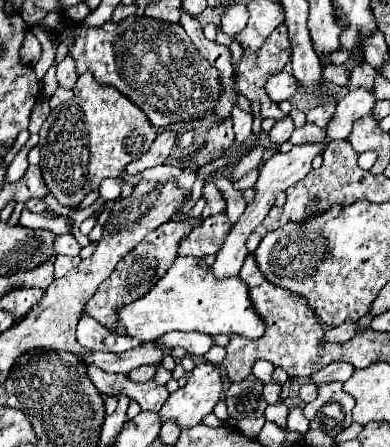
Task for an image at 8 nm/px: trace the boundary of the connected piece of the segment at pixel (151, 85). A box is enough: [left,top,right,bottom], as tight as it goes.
[58,16,220,128]

